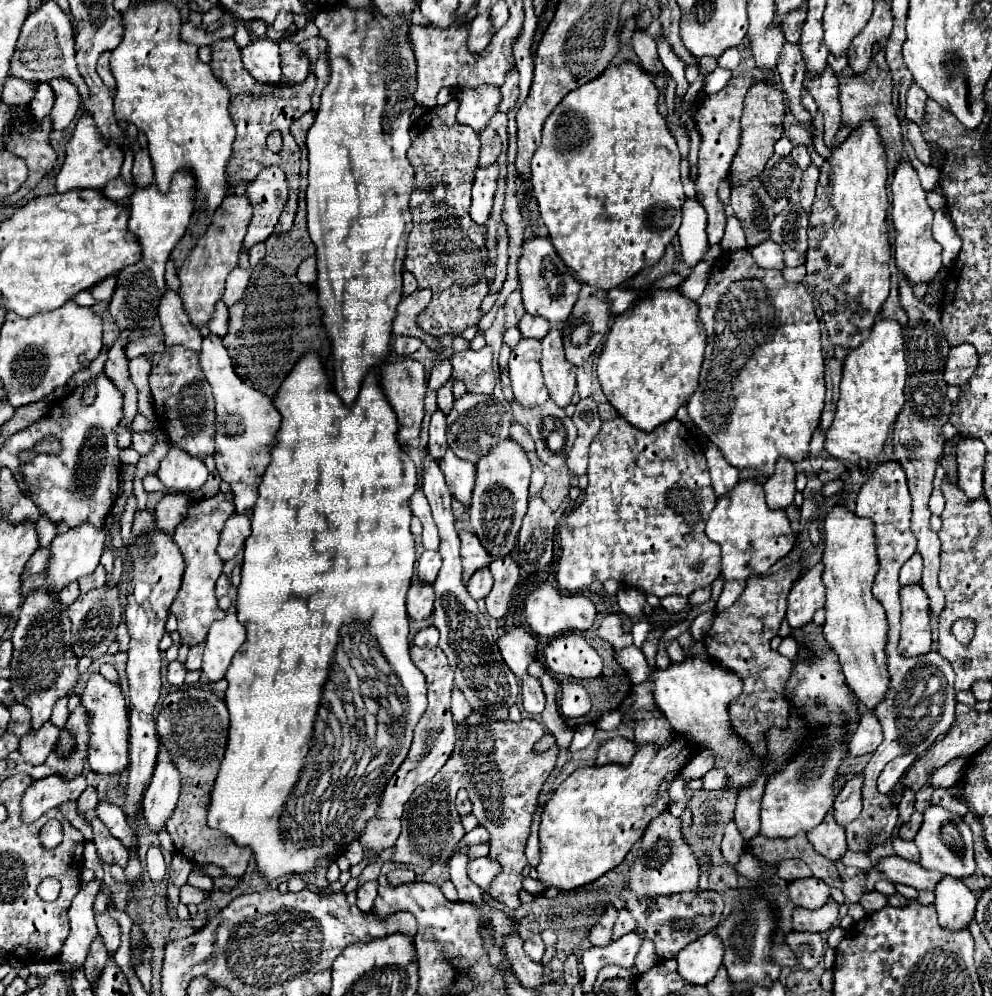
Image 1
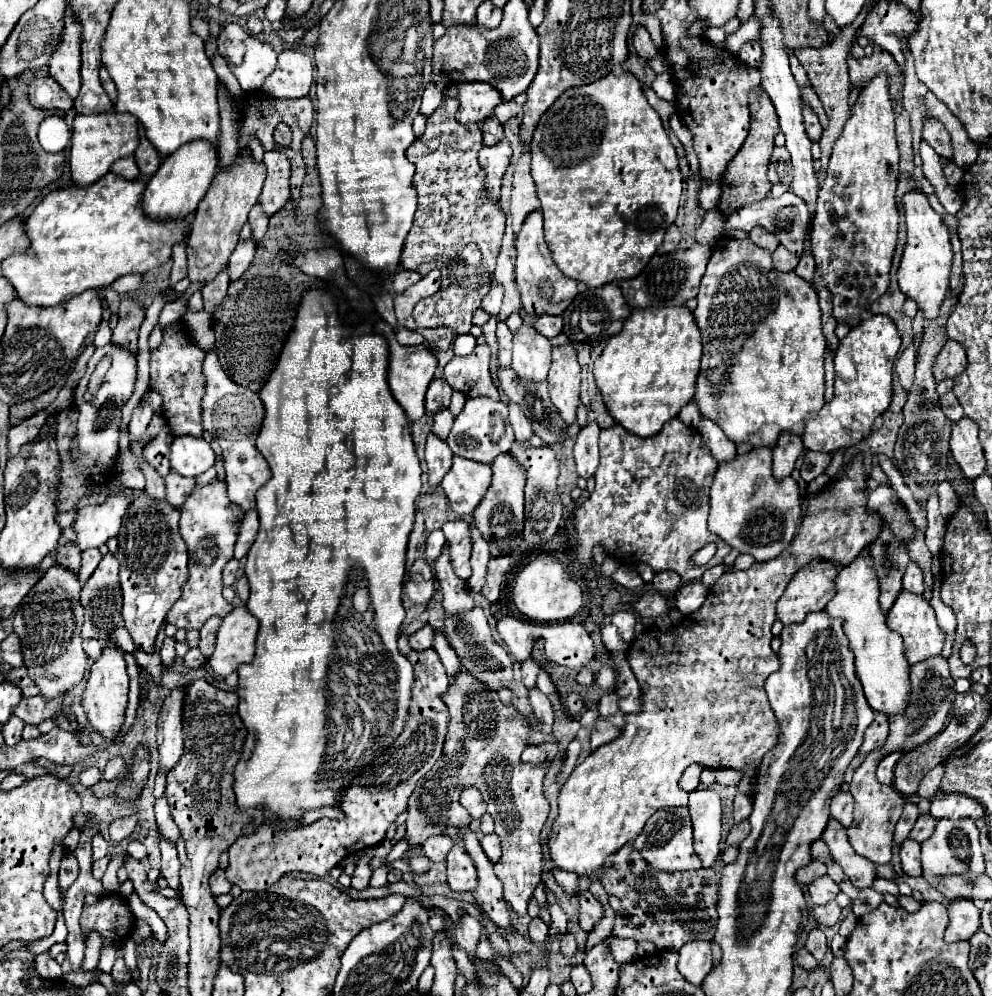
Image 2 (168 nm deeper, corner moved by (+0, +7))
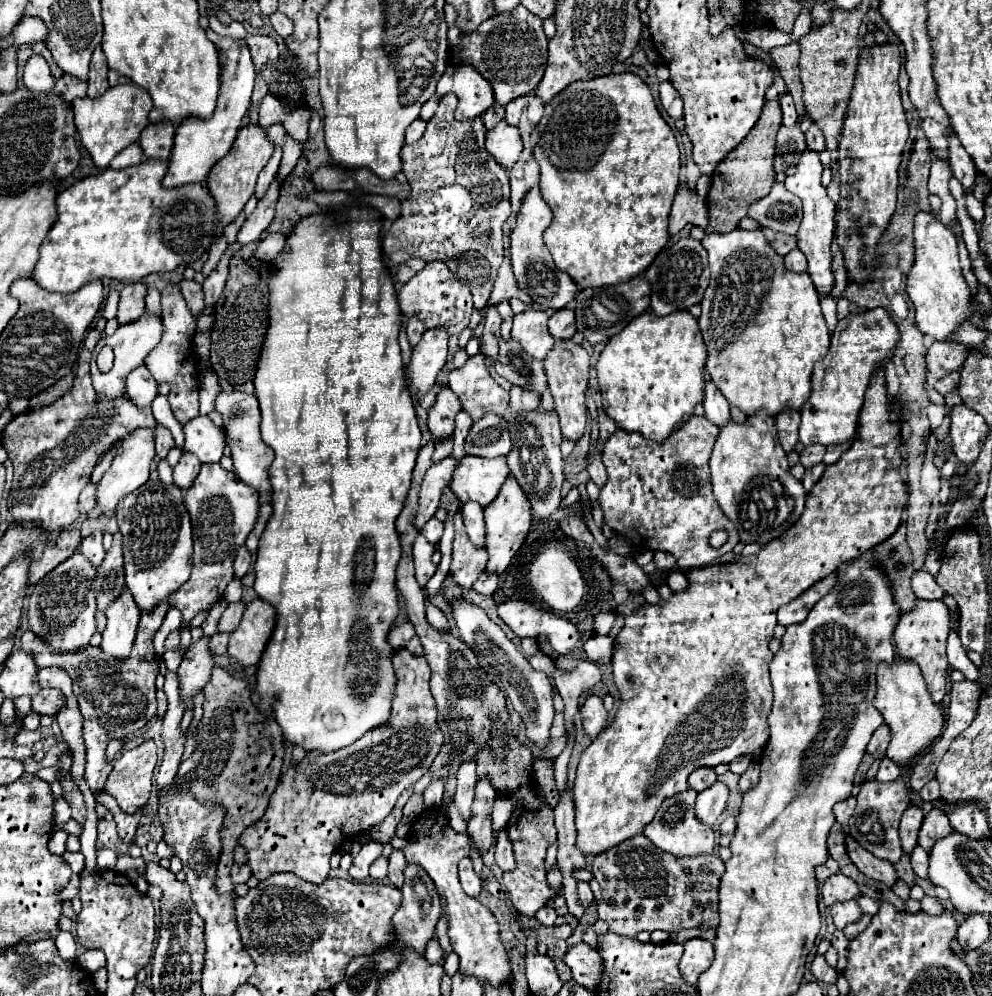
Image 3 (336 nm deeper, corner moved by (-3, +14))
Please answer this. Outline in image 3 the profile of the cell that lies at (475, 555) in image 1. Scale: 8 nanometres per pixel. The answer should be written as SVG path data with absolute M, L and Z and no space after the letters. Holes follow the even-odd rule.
M457 512L453 518L455 524L455 540L453 540L453 580L463 586L471 588L473 582L487 566L487 550L477 548L469 542L467 532L463 530L463 516Z

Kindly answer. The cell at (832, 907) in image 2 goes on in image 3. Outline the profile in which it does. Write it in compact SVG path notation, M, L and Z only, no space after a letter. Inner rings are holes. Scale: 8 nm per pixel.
M847 900L847 902L835 902L831 906L831 916L833 916L833 922L837 926L837 930L843 930L843 926L847 926L849 922L855 922L859 920L861 916L861 908L857 906L855 900Z

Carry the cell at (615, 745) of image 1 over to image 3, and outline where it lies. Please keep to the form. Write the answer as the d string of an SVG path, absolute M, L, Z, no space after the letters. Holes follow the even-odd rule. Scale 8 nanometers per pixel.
M589 696L581 706L583 728L591 738L597 738L607 728L607 710L599 696Z

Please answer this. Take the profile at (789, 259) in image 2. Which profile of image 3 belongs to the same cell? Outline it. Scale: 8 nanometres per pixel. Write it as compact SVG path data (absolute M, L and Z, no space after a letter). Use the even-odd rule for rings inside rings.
M799 248L791 250L787 256L785 256L785 266L787 270L791 272L805 272L807 270L807 260L803 256L803 252Z

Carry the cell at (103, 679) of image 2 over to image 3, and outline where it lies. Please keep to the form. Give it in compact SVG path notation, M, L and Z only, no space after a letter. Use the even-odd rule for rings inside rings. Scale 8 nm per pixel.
M127 590L107 608L107 626L103 630L101 648L105 654L113 656L115 660L127 660L131 646L135 642L135 632L139 624L139 608L135 608L135 600Z

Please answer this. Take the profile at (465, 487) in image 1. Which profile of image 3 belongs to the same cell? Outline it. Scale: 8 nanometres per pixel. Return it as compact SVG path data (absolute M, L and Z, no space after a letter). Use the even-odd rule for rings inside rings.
M463 456L453 472L451 490L461 500L461 504L473 500L481 506L491 504L505 478L509 476L509 466L505 458L475 458Z

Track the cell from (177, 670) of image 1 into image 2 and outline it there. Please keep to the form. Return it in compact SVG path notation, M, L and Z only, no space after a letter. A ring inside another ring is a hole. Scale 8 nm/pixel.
M190 649L190 651L186 653L186 657L184 657L184 665L186 665L186 667L192 667L192 669L202 667L204 663L208 663L208 657L204 657L204 655L200 653L200 649Z

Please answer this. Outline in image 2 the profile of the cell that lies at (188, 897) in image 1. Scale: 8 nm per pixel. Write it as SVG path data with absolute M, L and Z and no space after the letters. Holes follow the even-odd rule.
M222 869L214 871L212 877L210 877L210 889L214 895L224 895L224 893L230 893L232 889L232 883L226 879L226 873Z

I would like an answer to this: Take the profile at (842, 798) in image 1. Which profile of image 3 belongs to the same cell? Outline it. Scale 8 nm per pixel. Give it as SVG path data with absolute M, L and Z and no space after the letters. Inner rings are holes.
M849 796L849 798L845 798L845 800L841 800L841 802L835 804L835 818L837 818L837 822L839 822L841 826L847 826L849 818L853 816L855 804L857 804L855 796Z

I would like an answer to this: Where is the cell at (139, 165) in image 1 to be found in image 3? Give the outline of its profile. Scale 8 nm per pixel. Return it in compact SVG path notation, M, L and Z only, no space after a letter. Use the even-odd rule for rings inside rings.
M149 124L139 138L139 146L143 148L147 158L157 158L167 162L171 148L173 148L173 136L175 136L175 126L155 126Z

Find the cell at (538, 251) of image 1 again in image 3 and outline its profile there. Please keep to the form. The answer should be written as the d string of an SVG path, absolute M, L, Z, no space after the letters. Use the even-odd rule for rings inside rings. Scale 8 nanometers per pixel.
M535 186L527 194L527 198L517 214L517 226L511 232L511 260L513 260L513 272L515 272L519 288L525 294L529 294L533 302L539 302L539 304L553 308L553 310L561 310L569 302L575 300L577 284L569 278L569 274L555 268L555 262L553 262L545 242L543 242L543 232L549 228L551 218L553 218L551 208L543 202L541 192Z

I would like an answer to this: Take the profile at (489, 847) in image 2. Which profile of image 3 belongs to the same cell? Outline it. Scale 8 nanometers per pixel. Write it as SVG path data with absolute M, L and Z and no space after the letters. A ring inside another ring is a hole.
M501 830L495 840L495 862L499 864L501 870L513 870L515 868L515 858L511 850L511 842L507 838L507 832Z

